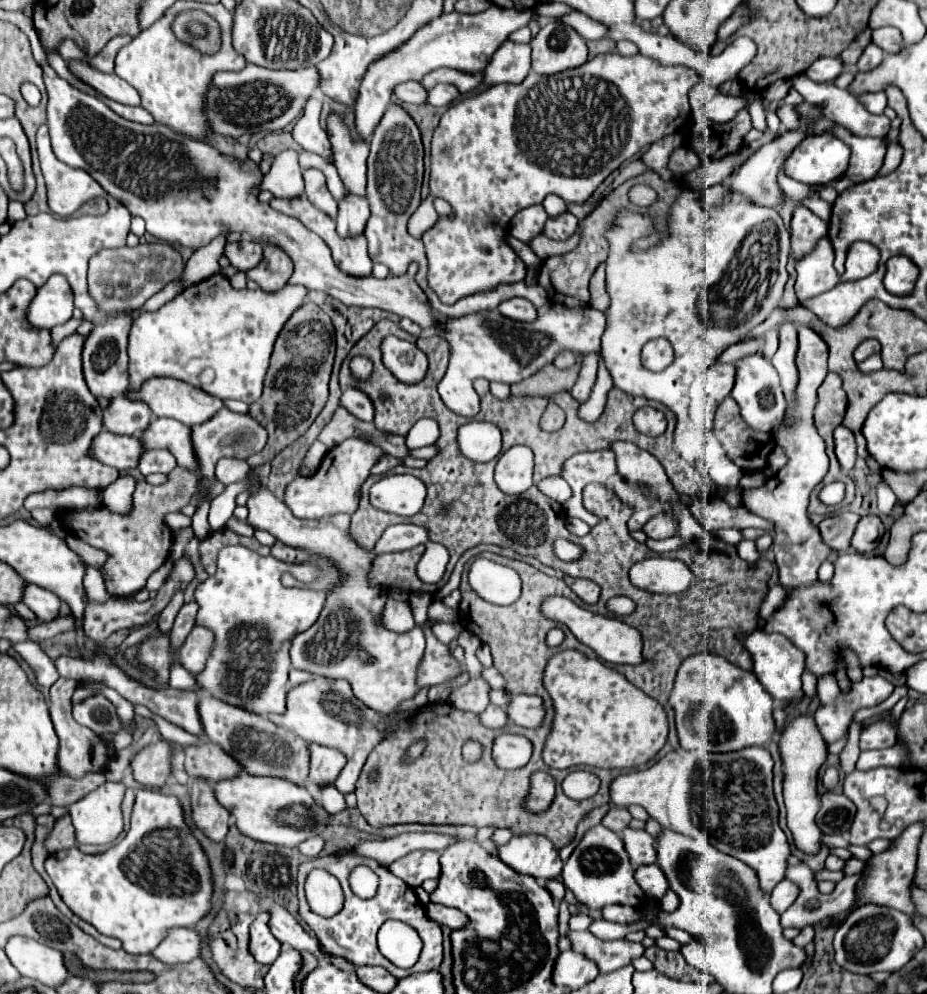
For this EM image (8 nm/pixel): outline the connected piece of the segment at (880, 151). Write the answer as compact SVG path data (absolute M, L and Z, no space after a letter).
M822 119L820 123L814 125L814 131L810 133L820 133L832 129L836 137L846 141L852 149L850 157L850 167L846 171L846 177L850 181L866 181L876 177L884 163L886 155L886 145L882 139L872 139L872 137L856 137L850 131L844 131L840 125L834 125L830 119Z

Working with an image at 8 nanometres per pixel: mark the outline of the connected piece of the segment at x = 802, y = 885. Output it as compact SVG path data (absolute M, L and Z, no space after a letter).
M798 863L798 865L788 865L786 869L786 879L788 881L794 881L800 889L796 901L788 907L788 911L782 913L782 927L794 927L794 929L804 929L806 925L816 925L832 915L838 915L846 909L850 909L854 905L854 899L856 899L856 883L860 881L860 875L852 875L852 877L844 877L842 881L836 883L836 889L830 893L830 895L822 895L816 887L816 881L814 881L814 875L812 875L812 869L808 869L808 865L804 863Z

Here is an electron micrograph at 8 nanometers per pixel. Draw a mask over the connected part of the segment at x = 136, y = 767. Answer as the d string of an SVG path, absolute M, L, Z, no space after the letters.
M158 741L144 747L132 759L132 771L134 779L144 787L164 787L168 777L172 775L172 745Z

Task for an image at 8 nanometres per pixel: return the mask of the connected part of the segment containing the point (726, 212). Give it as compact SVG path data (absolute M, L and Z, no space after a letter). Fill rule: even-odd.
M714 185L710 187L708 191L702 191L702 193L696 193L696 191L690 191L686 189L678 199L676 203L672 205L672 217L670 217L670 237L664 239L660 245L652 247L652 249L646 249L646 251L638 251L638 253L632 253L630 249L630 243L624 243L624 249L610 249L610 257L606 259L606 287L608 287L608 295L610 295L610 307L606 309L606 331L602 335L602 357L604 357L604 363L614 379L614 385L620 387L622 391L630 393L630 395L642 395L646 399L656 399L664 405L668 405L676 417L678 417L678 425L676 425L676 433L674 433L674 451L678 451L678 455L682 459L686 459L688 463L692 465L698 465L700 467L700 451L706 447L706 431L702 427L696 427L692 423L692 419L688 417L688 387L692 383L692 379L706 371L710 365L714 365L718 361L718 357L732 345L744 341L748 337L748 333L764 323L770 313L774 309L778 309L780 305L780 299L782 299L782 293L784 293L784 285L788 281L788 271L786 271L786 261L788 261L788 255L790 255L790 233L786 229L786 225L782 223L782 217L778 215L776 209L768 209L768 207L760 207L760 205L754 205L754 203L746 203L746 199L742 199L740 195L730 195L726 193L726 189L722 185ZM652 337L664 337L672 343L674 347L674 361L660 373L648 373L646 367L642 367L640 363L640 349L642 345L652 339Z

